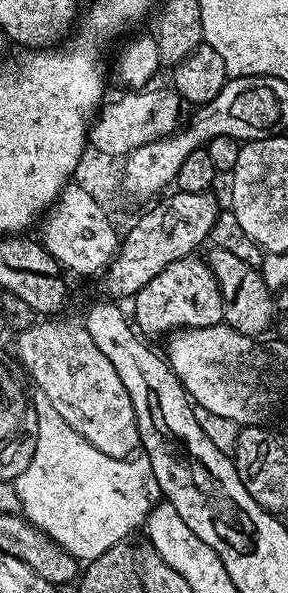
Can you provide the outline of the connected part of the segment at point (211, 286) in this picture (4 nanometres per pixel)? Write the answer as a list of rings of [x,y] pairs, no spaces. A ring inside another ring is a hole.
[[[189,256],[182,260],[174,260],[174,264],[162,268],[162,272],[158,272],[158,276],[154,276],[154,280],[150,280],[150,284],[146,284],[146,288],[142,288],[135,294],[135,302],[136,318],[134,314],[134,326],[144,336],[149,336],[148,334],[167,336],[172,331],[184,330],[187,326],[190,328],[219,326],[224,321],[224,301],[222,300],[222,292],[218,288],[218,280],[207,261],[200,256]]]

